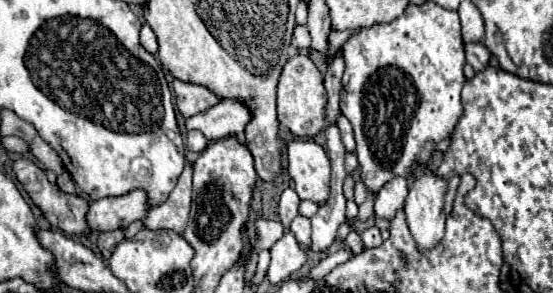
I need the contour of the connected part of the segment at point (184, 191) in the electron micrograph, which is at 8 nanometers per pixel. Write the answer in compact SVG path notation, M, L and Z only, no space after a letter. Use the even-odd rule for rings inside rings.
M187 163L167 201L153 207L143 219L147 229L171 229L179 235L183 233L191 205L191 177L193 177L193 169Z

